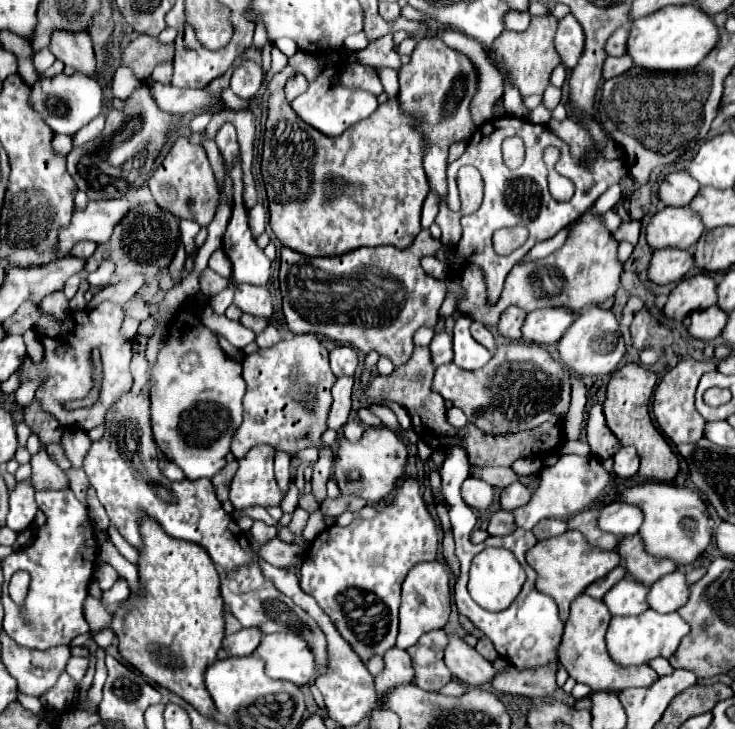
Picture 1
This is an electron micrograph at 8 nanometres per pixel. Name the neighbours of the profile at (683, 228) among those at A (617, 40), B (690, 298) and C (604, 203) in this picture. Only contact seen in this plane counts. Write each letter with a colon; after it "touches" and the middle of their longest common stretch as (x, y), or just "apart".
A: apart
B: apart
C: apart

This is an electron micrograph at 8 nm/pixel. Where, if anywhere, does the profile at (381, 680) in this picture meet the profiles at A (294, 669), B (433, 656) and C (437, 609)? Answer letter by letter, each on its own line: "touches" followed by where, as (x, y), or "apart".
A: apart
B: touches (412, 665)
C: touches (400, 647)

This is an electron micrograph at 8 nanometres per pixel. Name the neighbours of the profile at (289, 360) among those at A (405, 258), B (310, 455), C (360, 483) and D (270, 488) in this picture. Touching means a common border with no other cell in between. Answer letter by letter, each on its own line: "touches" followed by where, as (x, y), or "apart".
A: touches (306, 333)
B: touches (305, 448)
C: touches (334, 461)
D: touches (256, 445)

